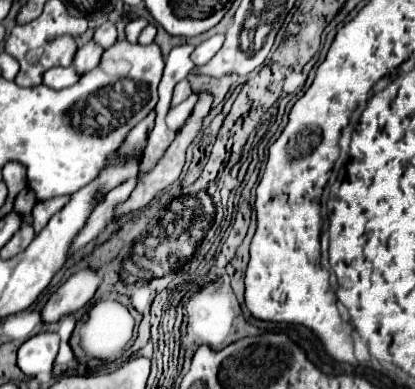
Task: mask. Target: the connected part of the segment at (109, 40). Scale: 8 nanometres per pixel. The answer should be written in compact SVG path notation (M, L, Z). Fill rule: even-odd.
M106 21L104 25L100 25L94 33L94 39L98 39L98 43L102 43L104 49L112 47L116 43L116 25L112 21Z

